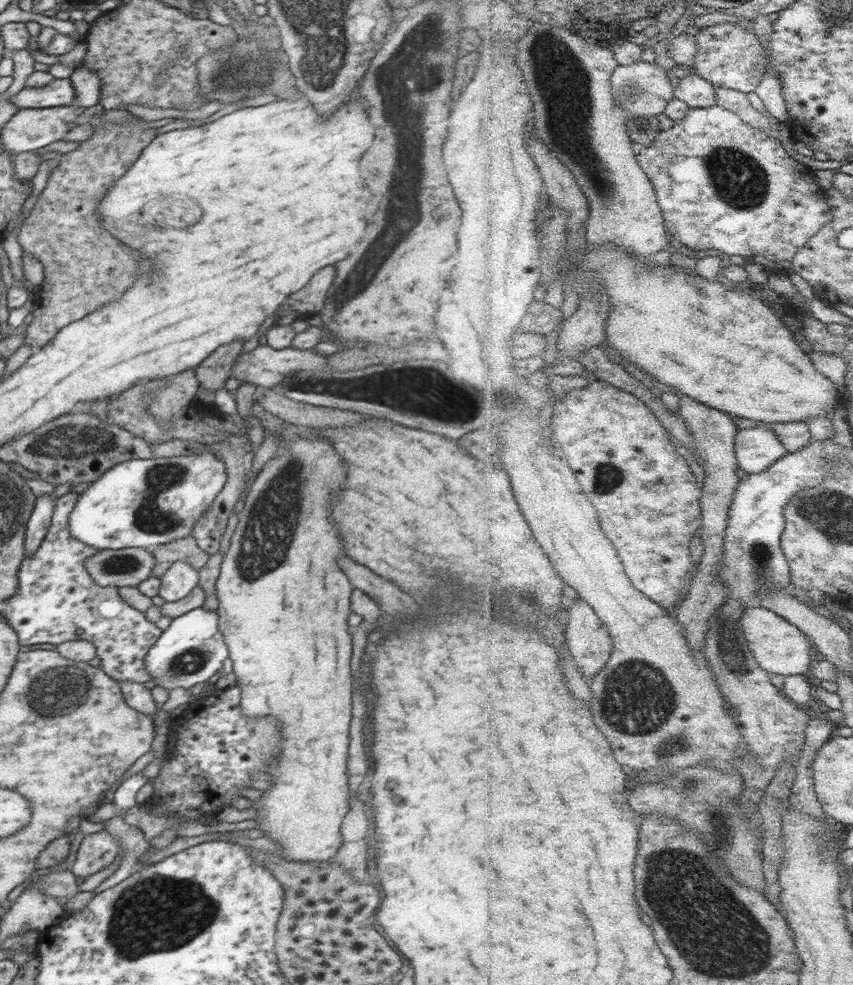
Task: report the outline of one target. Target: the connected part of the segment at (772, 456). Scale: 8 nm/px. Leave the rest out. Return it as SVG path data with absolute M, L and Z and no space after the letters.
M767 424L741 429L737 438L737 455L748 474L766 472L789 453L780 435Z

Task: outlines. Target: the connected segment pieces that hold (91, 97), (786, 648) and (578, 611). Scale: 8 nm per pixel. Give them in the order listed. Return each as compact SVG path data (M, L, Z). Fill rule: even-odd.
M76 67L69 79L76 93L72 106L83 109L94 109L96 106L99 106L101 80L96 71L86 67Z
M762 604L747 606L744 625L750 647L753 648L754 655L766 670L786 677L795 674L811 674L818 654L812 648L808 634L801 627Z
M573 597L573 605L568 612L568 620L565 627L568 649L572 654L572 658L576 660L583 670L585 679L592 683L595 676L602 672L604 667L611 661L614 653L615 642L610 634L610 629L604 625L596 610L586 600L579 597Z

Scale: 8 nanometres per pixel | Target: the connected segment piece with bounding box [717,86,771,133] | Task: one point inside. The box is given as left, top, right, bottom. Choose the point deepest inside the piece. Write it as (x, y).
(737, 101)

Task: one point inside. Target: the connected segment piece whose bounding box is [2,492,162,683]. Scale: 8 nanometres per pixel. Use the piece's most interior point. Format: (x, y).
(57, 601)

